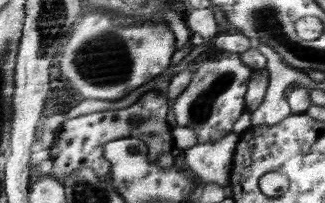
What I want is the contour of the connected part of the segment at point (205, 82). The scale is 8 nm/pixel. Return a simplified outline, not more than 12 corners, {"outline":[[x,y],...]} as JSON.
{"outline":[[214,51],[174,102],[199,143],[225,138],[253,74]]}

